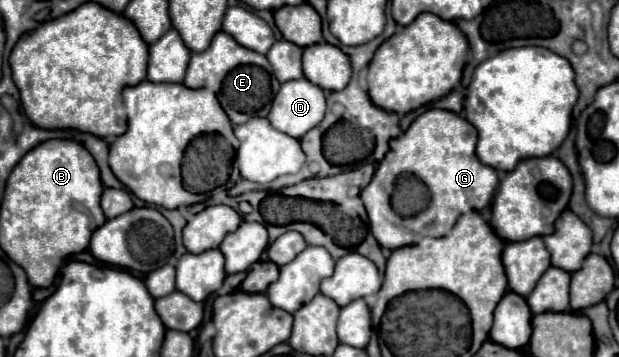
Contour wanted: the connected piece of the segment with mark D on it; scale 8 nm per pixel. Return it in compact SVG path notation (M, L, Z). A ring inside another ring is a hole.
M299 78L281 84L267 118L273 128L299 140L315 128L323 116L325 92L307 78Z

